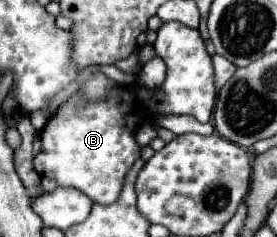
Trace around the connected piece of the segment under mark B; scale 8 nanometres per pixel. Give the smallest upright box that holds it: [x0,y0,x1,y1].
[35,22,215,204]

